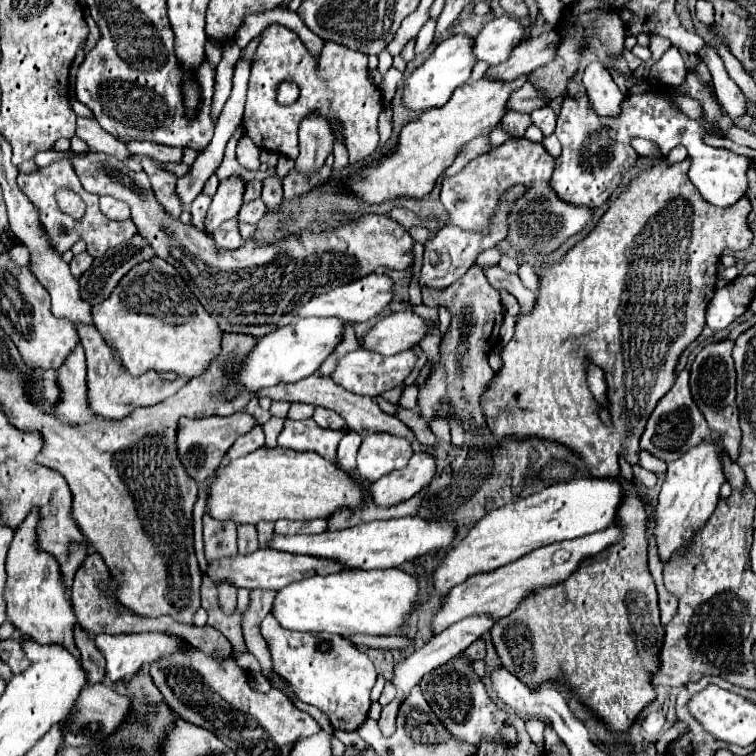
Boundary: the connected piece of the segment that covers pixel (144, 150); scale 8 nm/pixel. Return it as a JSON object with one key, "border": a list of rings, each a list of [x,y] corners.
{"border":[[[130,141],[126,144],[134,154],[148,156],[162,163],[180,162],[183,156],[183,148],[172,148],[150,141]]]}

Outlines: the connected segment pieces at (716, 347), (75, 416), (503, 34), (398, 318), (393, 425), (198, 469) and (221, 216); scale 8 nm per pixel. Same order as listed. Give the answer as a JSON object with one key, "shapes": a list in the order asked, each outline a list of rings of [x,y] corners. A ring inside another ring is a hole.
{"shapes":[[[[722,340],[714,342],[702,348],[702,352],[696,356],[692,370],[690,370],[690,388],[692,388],[692,398],[702,410],[710,430],[714,430],[726,454],[736,462],[740,454],[740,438],[742,430],[738,424],[738,406],[736,406],[736,370],[734,370],[734,360],[732,360],[732,340]]],[[[78,344],[58,370],[62,400],[56,406],[56,416],[68,422],[90,422],[96,416],[86,402],[86,362],[84,348]]],[[[502,16],[502,18],[492,18],[476,36],[474,36],[474,44],[472,44],[472,54],[476,60],[484,60],[486,64],[498,64],[502,60],[506,60],[510,56],[510,50],[514,46],[518,46],[520,38],[522,38],[524,26],[518,24],[518,20],[510,18],[510,16]]],[[[412,310],[394,312],[378,320],[360,340],[360,346],[382,356],[394,356],[418,344],[426,332],[424,320]]],[[[312,374],[310,378],[304,378],[302,382],[296,382],[296,384],[282,384],[282,386],[274,386],[270,390],[262,390],[262,394],[258,394],[258,396],[268,396],[272,400],[286,400],[290,404],[292,402],[304,402],[304,404],[312,404],[312,406],[322,406],[322,408],[334,410],[334,412],[338,412],[348,422],[348,426],[354,432],[358,432],[362,436],[366,436],[368,432],[388,432],[392,436],[408,438],[410,442],[414,440],[414,434],[408,430],[408,426],[404,422],[400,422],[396,416],[384,414],[378,408],[376,398],[372,398],[372,396],[360,396],[360,394],[342,390],[342,386],[330,382],[330,378],[324,378],[324,376]]],[[[236,412],[226,418],[222,418],[222,416],[210,416],[204,420],[182,418],[182,422],[178,426],[178,454],[180,454],[182,464],[186,466],[188,474],[198,482],[210,478],[216,472],[216,468],[220,466],[220,460],[224,458],[226,450],[236,442],[236,438],[250,432],[254,426],[258,426],[258,420],[254,416],[250,416],[248,412]]],[[[228,178],[222,180],[218,186],[218,192],[212,198],[212,204],[204,218],[204,232],[212,236],[212,232],[226,220],[236,218],[238,210],[242,206],[244,196],[244,180],[240,178]]]]}

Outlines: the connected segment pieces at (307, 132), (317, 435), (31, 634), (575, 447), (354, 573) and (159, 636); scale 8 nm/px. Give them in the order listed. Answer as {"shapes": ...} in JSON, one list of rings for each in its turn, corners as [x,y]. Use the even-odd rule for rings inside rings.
{"shapes":[[[[308,114],[300,122],[298,142],[300,142],[300,156],[296,160],[296,168],[310,174],[312,170],[320,168],[326,156],[332,152],[332,128],[328,120],[320,114]]],[[[288,420],[282,434],[278,436],[278,444],[282,448],[297,452],[316,452],[324,460],[336,462],[336,446],[342,436],[344,436],[344,432],[318,428],[318,424],[314,420],[308,420],[308,422],[290,422]],[[292,430],[294,430],[294,438],[288,438],[288,432],[292,432]]],[[[32,510],[30,516],[22,522],[22,526],[16,530],[14,540],[10,544],[8,558],[6,558],[8,578],[4,588],[6,616],[8,616],[8,622],[20,632],[20,640],[30,638],[38,644],[60,644],[76,660],[80,660],[78,648],[74,644],[74,634],[72,634],[74,610],[64,594],[58,562],[50,554],[38,552],[36,548],[36,526],[38,526],[38,512]]],[[[664,158],[656,160],[652,166],[648,166],[646,170],[642,170],[636,178],[630,180],[630,184],[620,192],[620,196],[610,204],[610,208],[604,212],[604,216],[598,220],[598,224],[594,226],[594,230],[578,244],[574,244],[558,262],[552,264],[544,264],[536,270],[538,278],[540,278],[540,288],[536,292],[536,304],[528,314],[518,314],[516,318],[516,328],[514,328],[514,336],[512,340],[506,344],[506,348],[502,350],[502,368],[496,374],[494,382],[490,384],[490,390],[486,390],[486,394],[482,396],[482,412],[486,416],[488,428],[492,430],[496,442],[504,442],[506,438],[540,438],[540,440],[550,440],[550,442],[558,442],[566,448],[570,448],[572,452],[576,452],[584,464],[586,470],[592,478],[622,478],[620,476],[620,464],[618,458],[624,456],[626,462],[630,466],[638,464],[638,456],[640,456],[640,436],[644,432],[644,426],[652,414],[652,410],[656,408],[658,400],[674,386],[676,382],[676,366],[680,360],[680,354],[688,348],[688,344],[692,344],[704,330],[704,314],[706,314],[706,306],[712,300],[714,288],[716,288],[716,272],[718,272],[718,260],[722,256],[722,252],[726,249],[733,251],[743,251],[752,244],[752,230],[748,226],[748,214],[752,210],[750,200],[744,196],[742,200],[738,200],[734,206],[730,208],[718,208],[712,206],[710,202],[706,202],[702,198],[702,194],[698,192],[698,188],[688,180],[688,166],[690,162],[678,162],[678,164],[668,164]],[[594,364],[600,366],[606,378],[606,406],[600,404],[590,388],[588,388],[588,374],[586,374],[586,366]],[[606,408],[610,414],[612,424],[604,424],[600,420],[600,410]]],[[[398,568],[346,570],[328,576],[310,576],[276,592],[272,614],[286,630],[352,634],[394,634],[412,614],[418,596],[418,580]]],[[[136,632],[136,634],[116,634],[116,636],[96,634],[94,644],[106,658],[106,680],[114,684],[118,680],[130,678],[132,674],[136,674],[140,668],[148,666],[150,662],[156,662],[158,658],[178,650],[178,646],[182,644],[182,638],[176,638],[164,632]]]]}

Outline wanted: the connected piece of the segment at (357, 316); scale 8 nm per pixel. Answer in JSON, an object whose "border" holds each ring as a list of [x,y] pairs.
{"border":[[[370,274],[366,278],[360,278],[358,282],[350,282],[346,286],[334,288],[326,294],[314,296],[308,304],[304,304],[298,310],[298,318],[308,318],[308,316],[328,318],[328,316],[334,316],[334,318],[340,318],[342,322],[356,324],[356,322],[374,320],[382,310],[388,308],[390,300],[392,300],[392,280],[384,274]]]}

